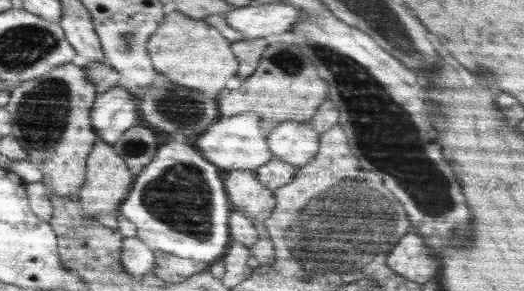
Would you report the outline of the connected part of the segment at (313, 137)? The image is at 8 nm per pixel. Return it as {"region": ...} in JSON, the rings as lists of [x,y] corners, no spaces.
{"region":[[[284,121],[267,133],[266,142],[273,158],[299,168],[317,155],[320,135],[309,122]]]}

